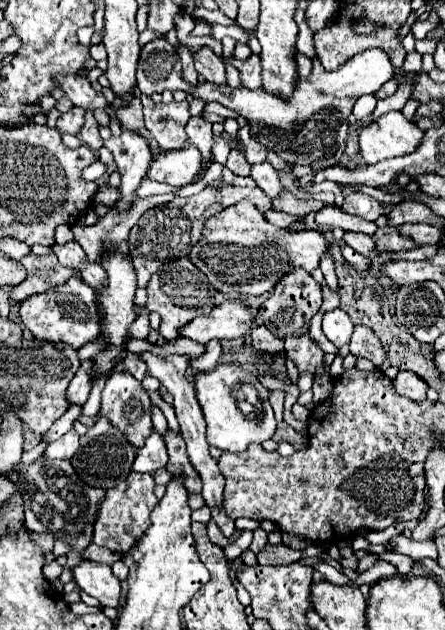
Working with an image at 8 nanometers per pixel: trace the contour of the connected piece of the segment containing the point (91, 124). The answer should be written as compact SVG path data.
M92 112L85 113L84 126L82 126L78 138L80 138L90 150L94 150L94 152L102 148L102 138L100 138L100 134L98 134L98 122L96 122L96 118L92 116Z

